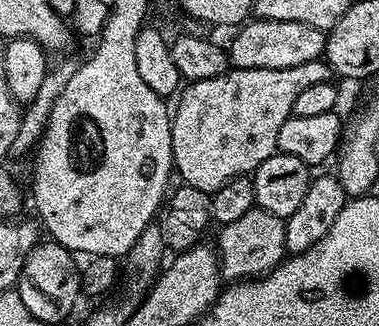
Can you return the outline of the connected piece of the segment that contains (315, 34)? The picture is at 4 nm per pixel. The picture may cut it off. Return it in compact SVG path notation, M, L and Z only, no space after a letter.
M257 18L245 21L235 31L232 43L227 43L229 63L235 69L246 68L295 68L297 64L310 64L323 59L326 40L325 31L298 20L274 20Z

